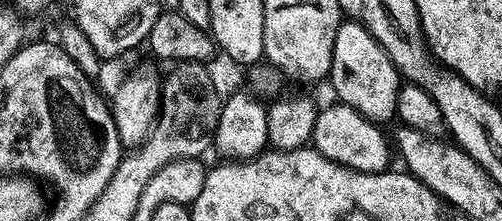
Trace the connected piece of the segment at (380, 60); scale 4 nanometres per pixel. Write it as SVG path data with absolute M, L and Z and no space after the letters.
M355 21L341 22L338 33L334 37L334 53L332 54L332 70L330 84L336 95L348 107L357 111L357 116L377 125L384 125L387 119L395 120L396 101L402 84L402 76L392 63L392 58L385 53L380 42Z

